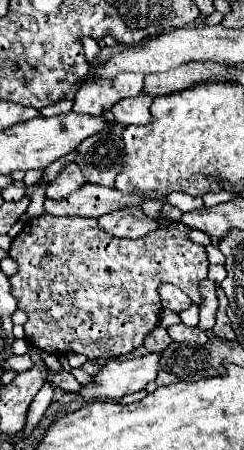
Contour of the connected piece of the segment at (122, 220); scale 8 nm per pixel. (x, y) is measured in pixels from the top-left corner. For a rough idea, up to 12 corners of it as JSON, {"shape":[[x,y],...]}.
{"shape":[[141,208],[97,218],[117,238],[141,238],[159,228]]}

